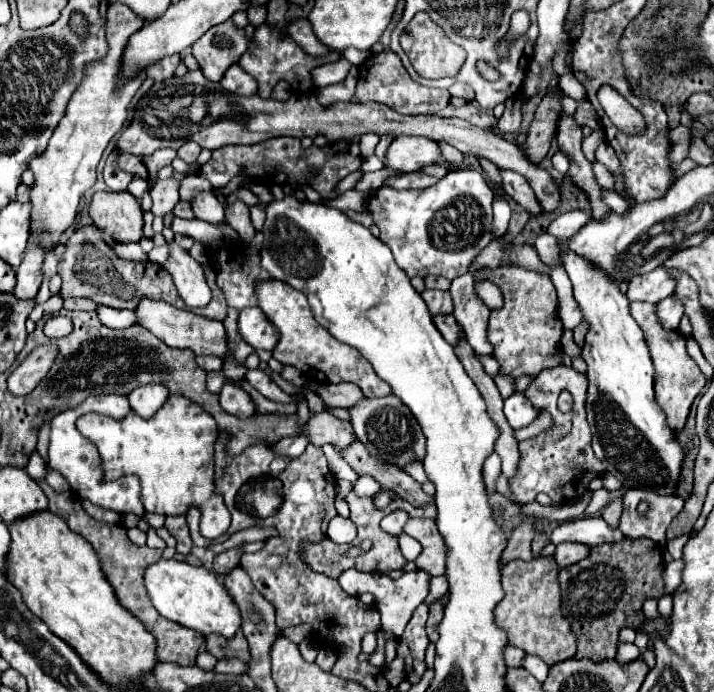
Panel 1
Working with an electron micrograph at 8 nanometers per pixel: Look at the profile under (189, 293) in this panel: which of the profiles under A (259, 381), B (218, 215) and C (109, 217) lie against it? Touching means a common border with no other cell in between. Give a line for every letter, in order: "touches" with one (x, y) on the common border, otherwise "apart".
A: apart
B: apart
C: apart

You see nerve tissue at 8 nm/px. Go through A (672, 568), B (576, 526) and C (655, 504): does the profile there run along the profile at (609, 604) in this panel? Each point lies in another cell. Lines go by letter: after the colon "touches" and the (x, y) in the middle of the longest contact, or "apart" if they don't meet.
A: touches (662, 579)
B: touches (608, 543)
C: touches (646, 538)

